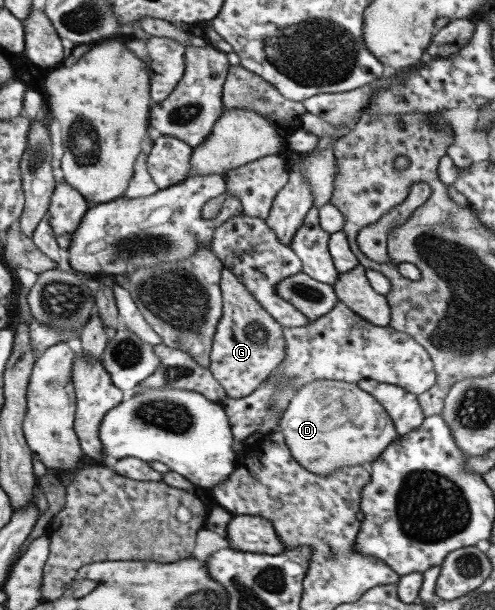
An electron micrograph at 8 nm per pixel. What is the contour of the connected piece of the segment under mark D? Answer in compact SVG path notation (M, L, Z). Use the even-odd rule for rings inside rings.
M314 379L300 387L281 414L277 429L283 434L291 457L313 475L327 475L338 467L367 466L399 436L393 419L387 415L378 400L369 395L365 387L331 379Z

